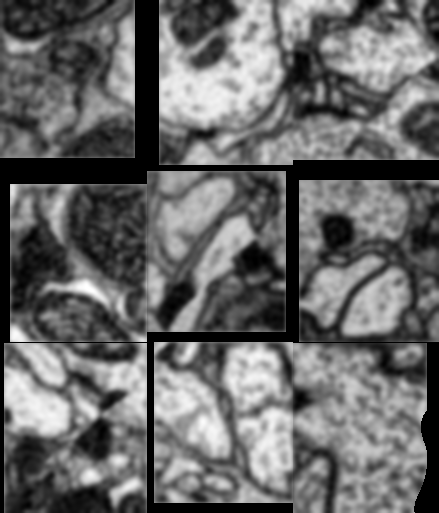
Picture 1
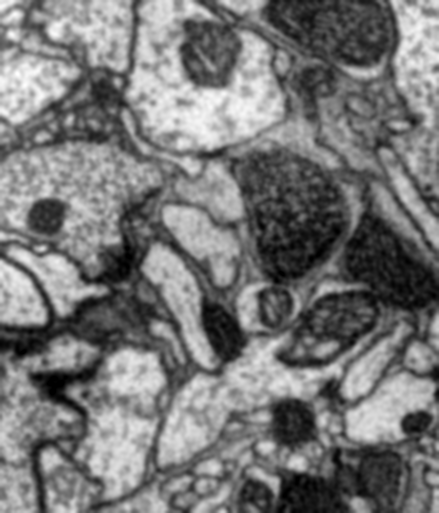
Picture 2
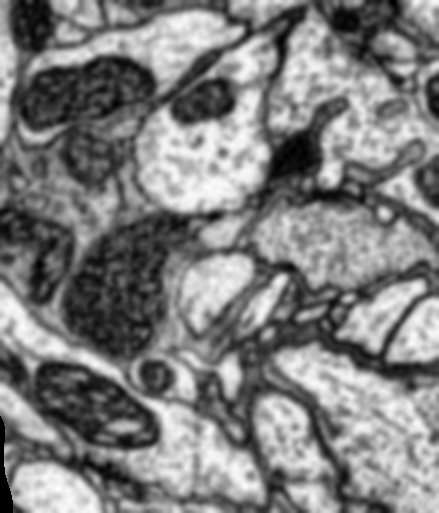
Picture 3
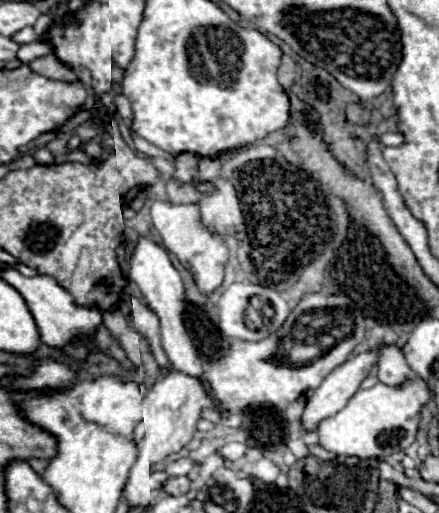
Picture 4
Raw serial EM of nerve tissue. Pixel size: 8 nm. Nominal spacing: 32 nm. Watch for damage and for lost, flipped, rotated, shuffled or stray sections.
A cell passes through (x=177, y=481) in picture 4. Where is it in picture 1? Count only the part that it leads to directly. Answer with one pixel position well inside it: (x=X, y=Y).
(x=189, y=485)

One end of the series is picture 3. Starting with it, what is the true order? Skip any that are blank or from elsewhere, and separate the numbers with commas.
3, 1, 2, 4

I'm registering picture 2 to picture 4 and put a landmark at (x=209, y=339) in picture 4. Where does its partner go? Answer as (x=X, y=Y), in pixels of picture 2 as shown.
(x=229, y=339)

